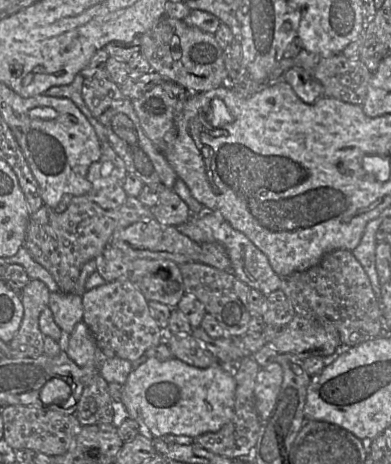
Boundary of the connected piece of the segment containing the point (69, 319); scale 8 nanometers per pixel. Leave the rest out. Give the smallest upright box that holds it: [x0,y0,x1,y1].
[48,292,84,335]

